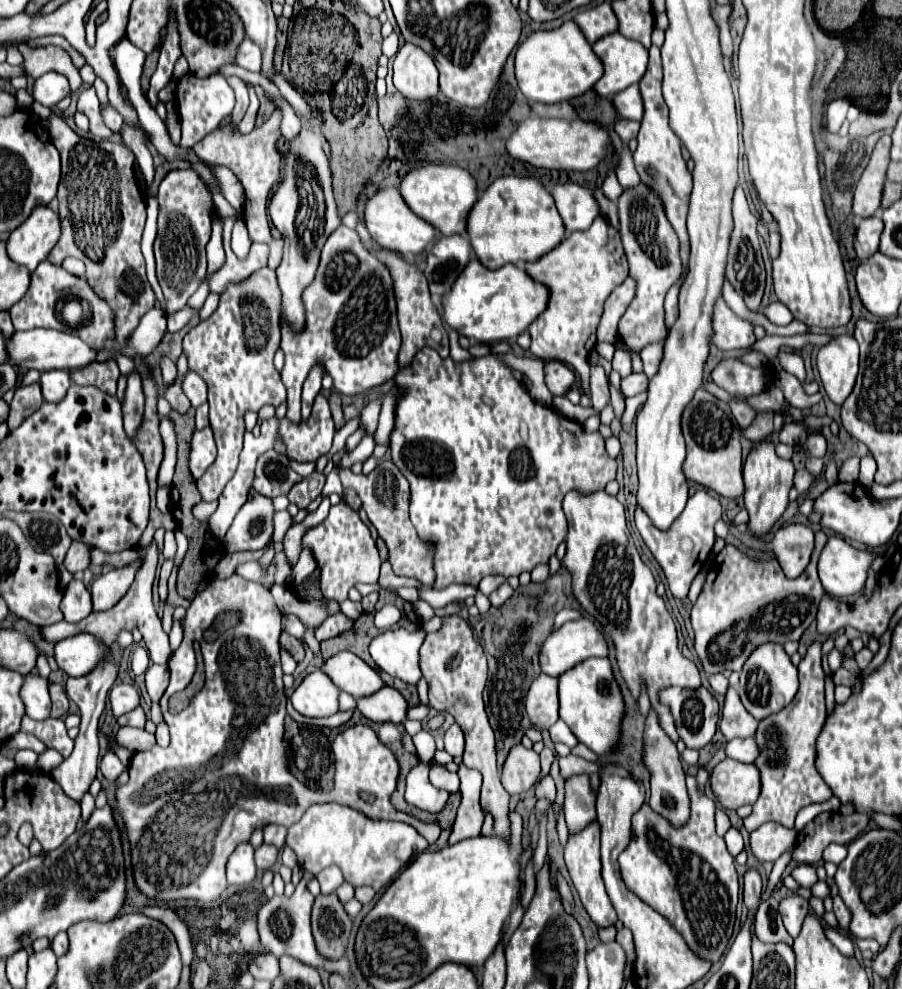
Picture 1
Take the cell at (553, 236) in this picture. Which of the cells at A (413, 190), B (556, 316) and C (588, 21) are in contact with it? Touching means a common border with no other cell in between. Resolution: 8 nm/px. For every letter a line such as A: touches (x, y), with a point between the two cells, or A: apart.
A: touches (469, 211)
B: touches (547, 252)
C: apart

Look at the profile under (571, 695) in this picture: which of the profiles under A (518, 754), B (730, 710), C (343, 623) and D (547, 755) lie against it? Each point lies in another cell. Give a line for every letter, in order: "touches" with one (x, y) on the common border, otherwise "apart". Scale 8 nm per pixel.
A: apart
B: apart
C: apart
D: apart

